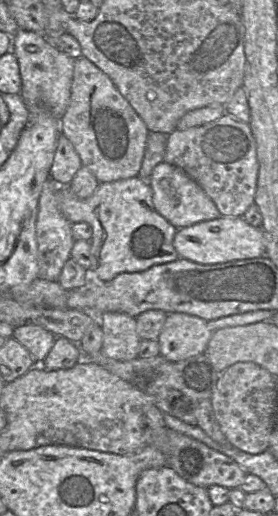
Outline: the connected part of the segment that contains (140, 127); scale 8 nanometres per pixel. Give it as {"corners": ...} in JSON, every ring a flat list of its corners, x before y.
{"corners":[[84,56,75,58,69,104,61,118,61,134,73,145,81,164,87,167,99,183,128,179,139,175,149,130,112,80]]}

